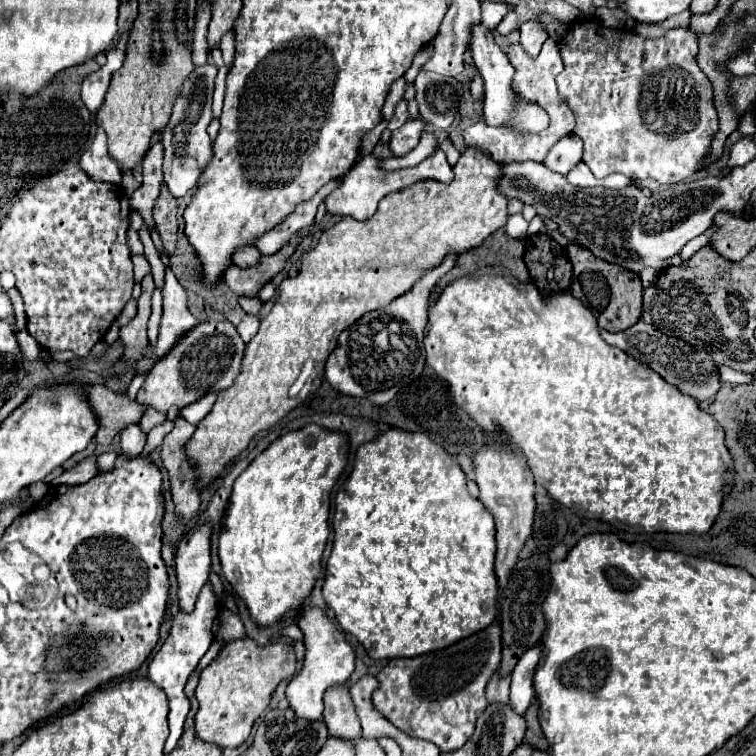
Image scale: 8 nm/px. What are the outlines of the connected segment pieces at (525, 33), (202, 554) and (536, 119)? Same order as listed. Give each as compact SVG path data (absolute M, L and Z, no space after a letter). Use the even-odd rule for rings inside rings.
M529 19L529 21L525 21L525 23L519 27L519 31L521 31L521 45L523 45L525 53L527 53L529 57L537 57L539 51L541 51L541 45L543 45L545 39L549 37L547 31L541 27L539 19Z
M197 525L193 527L179 543L175 553L175 571L179 583L179 609L183 613L191 613L201 589L209 581L209 565L211 565L211 549L209 549L211 527Z
M483 23L471 25L469 47L473 53L475 67L479 69L483 83L485 83L485 95L483 95L485 123L493 125L493 127L509 127L521 137L541 133L541 129L545 129L545 125L549 123L549 115L539 105L533 105L533 101L521 101L521 97L517 97L517 93L513 93L513 65L511 65L509 57L495 43L493 33Z

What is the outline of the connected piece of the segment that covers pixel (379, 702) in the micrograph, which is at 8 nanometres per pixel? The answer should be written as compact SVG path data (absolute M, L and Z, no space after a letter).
M497 615L495 623L491 623L487 629L475 635L469 635L445 649L431 651L417 657L389 659L389 663L377 675L379 689L373 693L373 707L379 709L383 717L389 719L405 735L431 741L439 747L441 753L451 753L463 747L473 735L475 721L487 707L485 685L489 683L489 677L497 673L499 665L501 665L501 621Z

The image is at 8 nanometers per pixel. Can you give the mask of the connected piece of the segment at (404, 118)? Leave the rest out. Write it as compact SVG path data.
M401 99L401 101L397 103L397 107L395 107L395 113L393 113L391 121L389 121L389 129L391 129L391 131L395 131L395 129L399 129L403 123L407 123L407 121L409 121L407 101L405 101L405 99Z

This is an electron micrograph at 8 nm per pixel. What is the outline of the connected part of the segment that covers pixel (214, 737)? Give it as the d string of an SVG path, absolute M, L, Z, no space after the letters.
M253 639L227 643L219 655L199 675L195 697L199 711L195 715L195 735L221 749L239 747L247 741L253 723L269 707L271 695L283 679L295 675L295 653L289 643L269 643L259 647Z

